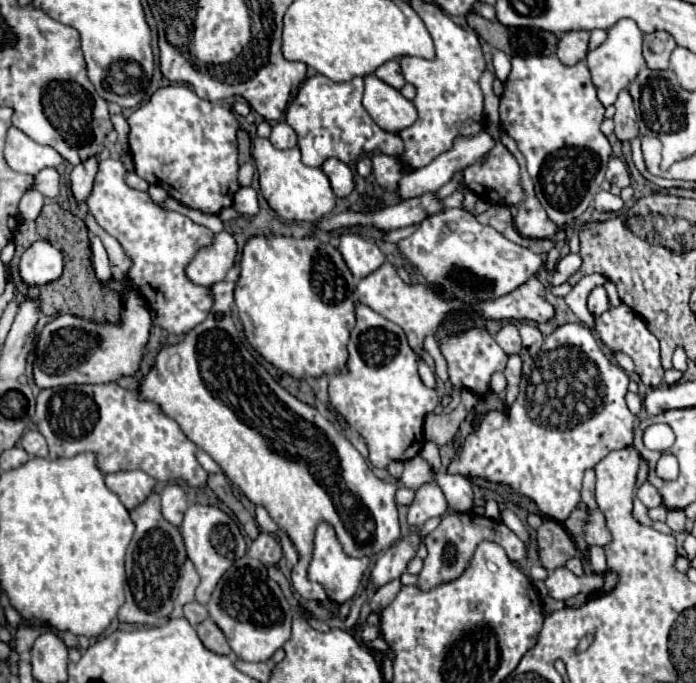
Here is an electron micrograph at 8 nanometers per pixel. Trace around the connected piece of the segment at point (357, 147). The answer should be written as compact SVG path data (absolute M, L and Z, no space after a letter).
M315 74L301 84L295 100L287 108L285 120L297 134L297 146L305 166L321 166L327 158L337 158L349 164L371 152L383 152L389 156L403 154L401 136L381 130L363 108L361 98L363 78L333 82L323 74Z

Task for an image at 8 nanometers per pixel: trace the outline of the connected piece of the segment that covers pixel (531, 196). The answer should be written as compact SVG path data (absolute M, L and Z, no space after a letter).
M526 166L521 167L521 186L526 192L527 198L520 203L517 208L517 216L515 216L515 228L527 236L527 238L543 238L547 236L547 230L555 230L557 226L553 222L549 222L545 210L541 208L535 194L535 186L533 180L527 173Z

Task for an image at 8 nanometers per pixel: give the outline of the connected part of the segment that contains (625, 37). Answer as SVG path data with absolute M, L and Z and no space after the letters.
M623 18L607 32L607 40L599 48L587 54L587 68L591 72L591 82L597 88L597 94L603 106L615 104L619 92L635 80L641 66L645 64L641 56L641 42L643 42L643 34L639 32L639 26L633 20Z

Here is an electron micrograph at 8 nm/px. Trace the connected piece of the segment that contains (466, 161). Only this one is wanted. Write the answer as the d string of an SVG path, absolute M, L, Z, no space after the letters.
M487 132L475 134L473 138L457 138L457 142L453 142L453 146L447 152L439 154L431 164L405 174L397 184L395 194L401 200L407 200L425 192L437 192L443 184L447 184L453 178L457 170L475 164L493 146L495 142Z

